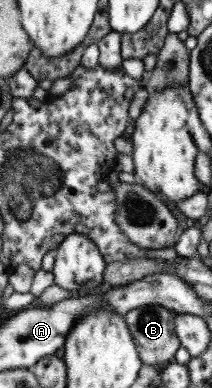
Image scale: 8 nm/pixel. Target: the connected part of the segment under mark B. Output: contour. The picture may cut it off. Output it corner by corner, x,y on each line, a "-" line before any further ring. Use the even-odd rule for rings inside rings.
152,304
126,311
124,321
142,363
161,367
172,361
174,352
180,348
174,333
174,314
174,311

